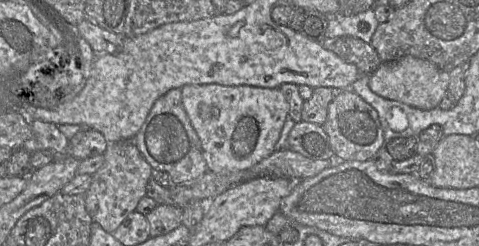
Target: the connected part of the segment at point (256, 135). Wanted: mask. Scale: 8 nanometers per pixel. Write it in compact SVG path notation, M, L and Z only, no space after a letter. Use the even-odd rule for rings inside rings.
M216 83L185 85L182 103L196 131L202 154L211 172L246 170L275 151L289 104L279 88Z

